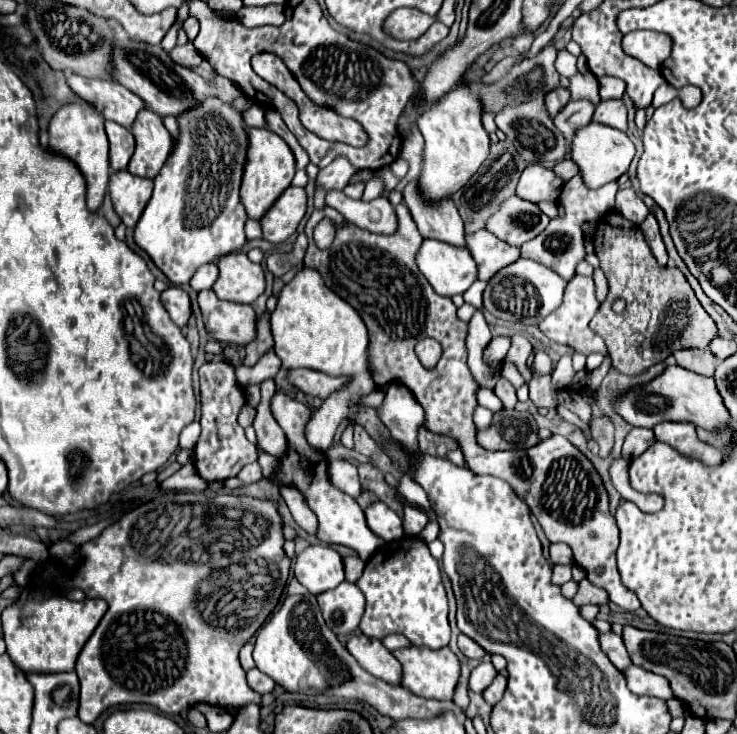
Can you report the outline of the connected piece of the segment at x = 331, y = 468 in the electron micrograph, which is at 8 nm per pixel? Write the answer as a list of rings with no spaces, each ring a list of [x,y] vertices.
[[[328,460],[328,474],[330,474],[330,480],[332,484],[346,492],[348,496],[352,498],[358,498],[362,494],[362,484],[360,484],[360,478],[358,478],[358,472],[356,472],[356,466],[352,462],[346,462],[346,460]]]

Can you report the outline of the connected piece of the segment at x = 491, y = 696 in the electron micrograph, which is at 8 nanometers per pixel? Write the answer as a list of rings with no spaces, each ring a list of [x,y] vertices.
[[[498,674],[498,676],[494,678],[494,682],[482,692],[484,700],[486,700],[490,706],[494,706],[498,700],[502,700],[502,696],[504,696],[504,692],[506,692],[506,684],[508,684],[508,680],[506,680],[502,674]]]

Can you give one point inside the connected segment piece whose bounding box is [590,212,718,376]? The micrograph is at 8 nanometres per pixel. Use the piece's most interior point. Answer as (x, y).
(662, 315)

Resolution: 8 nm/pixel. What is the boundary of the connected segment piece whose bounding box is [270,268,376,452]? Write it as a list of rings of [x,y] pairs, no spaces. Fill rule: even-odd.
[[[300,270],[292,282],[288,282],[278,298],[276,310],[270,316],[274,348],[282,360],[282,370],[288,368],[310,368],[324,372],[328,376],[344,376],[348,382],[332,392],[324,404],[312,412],[310,424],[306,426],[306,438],[316,448],[326,452],[334,440],[338,424],[348,416],[350,406],[358,404],[362,396],[368,396],[376,384],[370,376],[370,358],[368,358],[368,332],[366,324],[348,302],[328,290],[316,270]]]

